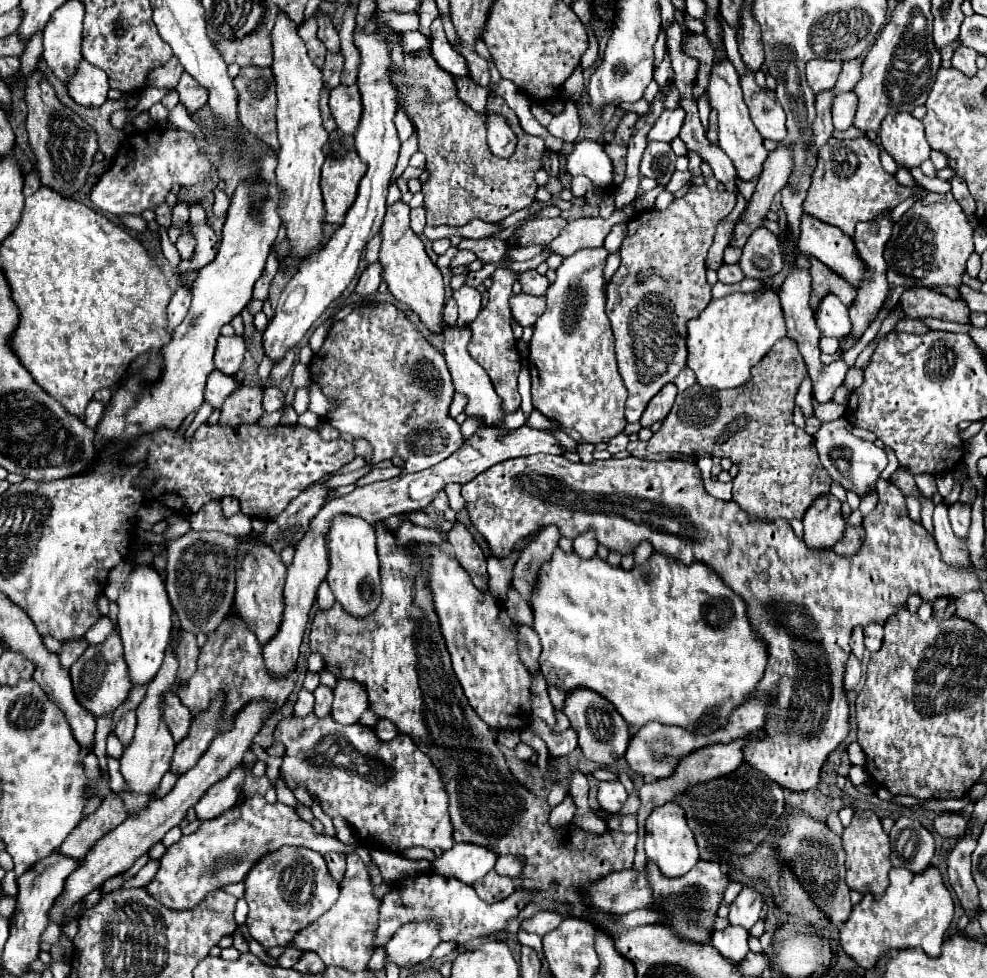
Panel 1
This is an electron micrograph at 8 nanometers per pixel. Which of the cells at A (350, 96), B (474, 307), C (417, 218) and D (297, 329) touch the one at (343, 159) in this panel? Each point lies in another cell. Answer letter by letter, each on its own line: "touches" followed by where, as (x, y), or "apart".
A: touches (345, 132)
B: apart
C: apart
D: touches (359, 180)

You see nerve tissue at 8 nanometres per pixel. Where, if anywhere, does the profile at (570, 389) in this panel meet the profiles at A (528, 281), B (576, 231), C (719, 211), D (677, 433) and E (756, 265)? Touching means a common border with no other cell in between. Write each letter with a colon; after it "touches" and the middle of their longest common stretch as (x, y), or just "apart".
A: touches (548, 287)
B: touches (582, 249)
C: touches (614, 352)
D: apart
E: apart

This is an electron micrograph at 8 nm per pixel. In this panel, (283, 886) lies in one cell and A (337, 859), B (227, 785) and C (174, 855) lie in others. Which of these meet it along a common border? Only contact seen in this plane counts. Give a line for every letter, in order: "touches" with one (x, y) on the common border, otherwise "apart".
A: touches (329, 871)
B: apart
C: touches (267, 856)

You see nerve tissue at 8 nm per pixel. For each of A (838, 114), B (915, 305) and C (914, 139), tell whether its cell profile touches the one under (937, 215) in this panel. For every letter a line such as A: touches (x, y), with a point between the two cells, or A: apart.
A: apart
B: touches (919, 286)
C: apart

